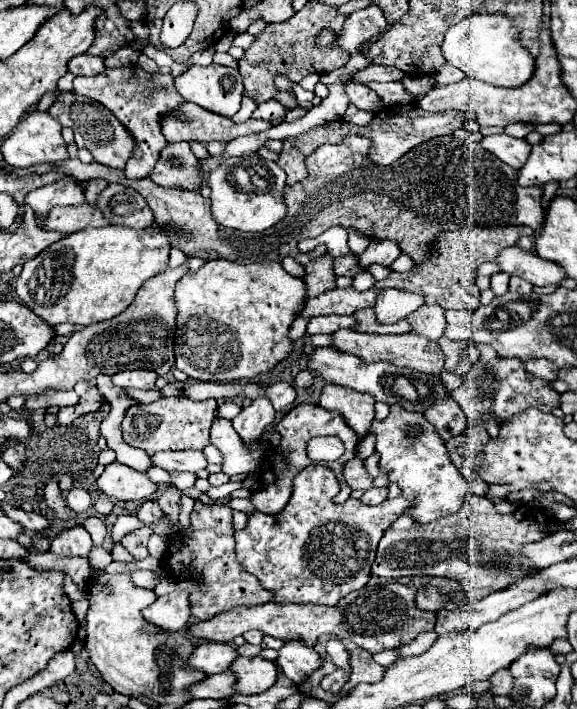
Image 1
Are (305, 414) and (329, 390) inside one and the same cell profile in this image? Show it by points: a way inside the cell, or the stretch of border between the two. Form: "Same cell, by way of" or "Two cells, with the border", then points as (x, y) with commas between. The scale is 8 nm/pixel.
Two cells, with the border (319, 404), (320, 407), (323, 407), (324, 409), (340, 412), (344, 416), (346, 423), (348, 423), (348, 425), (362, 439)

